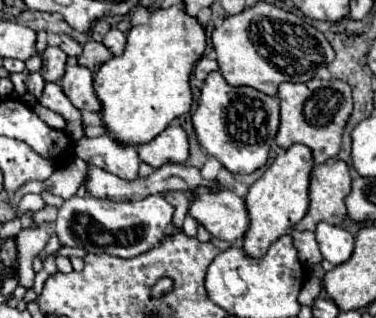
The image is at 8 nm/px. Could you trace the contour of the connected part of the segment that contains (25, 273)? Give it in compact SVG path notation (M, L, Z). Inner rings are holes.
M40 224L36 230L22 230L16 236L16 248L18 248L18 284L24 288L32 288L34 284L34 268L32 260L42 252L46 246L50 234L46 232L46 224Z

